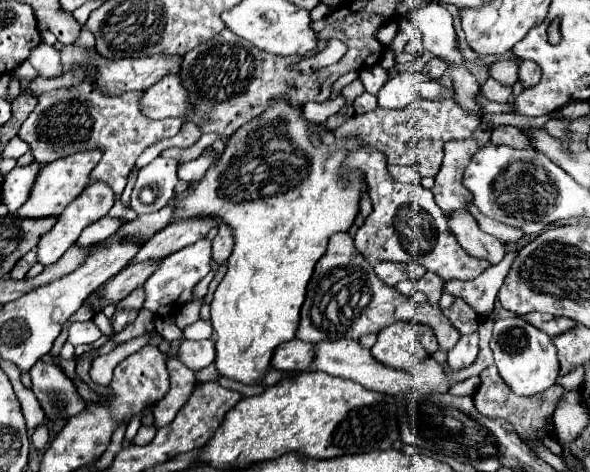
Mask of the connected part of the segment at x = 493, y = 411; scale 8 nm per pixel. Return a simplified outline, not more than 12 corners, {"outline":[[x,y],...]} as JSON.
{"outline":[[497,368],[481,372],[473,402],[483,416],[507,420],[523,442],[549,436],[565,388],[521,398]]}

